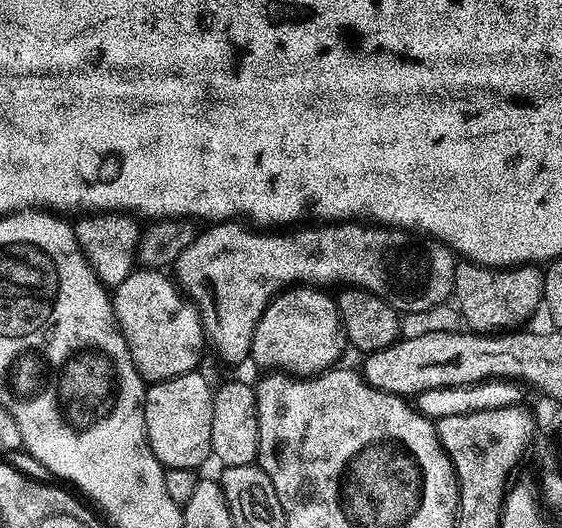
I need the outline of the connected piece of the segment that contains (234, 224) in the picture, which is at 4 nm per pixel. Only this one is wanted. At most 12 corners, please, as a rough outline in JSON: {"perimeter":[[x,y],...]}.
{"perimeter":[[211,224],[172,266],[219,359],[277,294],[338,285],[402,315],[454,288],[400,229]]}

